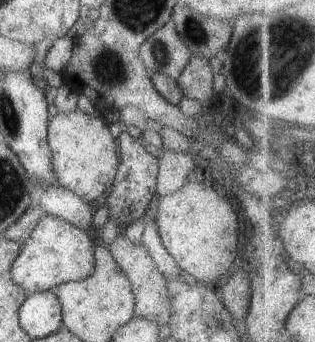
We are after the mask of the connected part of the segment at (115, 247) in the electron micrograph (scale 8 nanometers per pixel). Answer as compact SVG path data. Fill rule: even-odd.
M123 232L118 233L114 239L107 244L108 252L112 255L115 263L130 281L131 291L134 295L134 310L136 316L156 321L159 325L169 322L171 315L171 302L165 278L154 264L148 249L140 243L132 243Z

